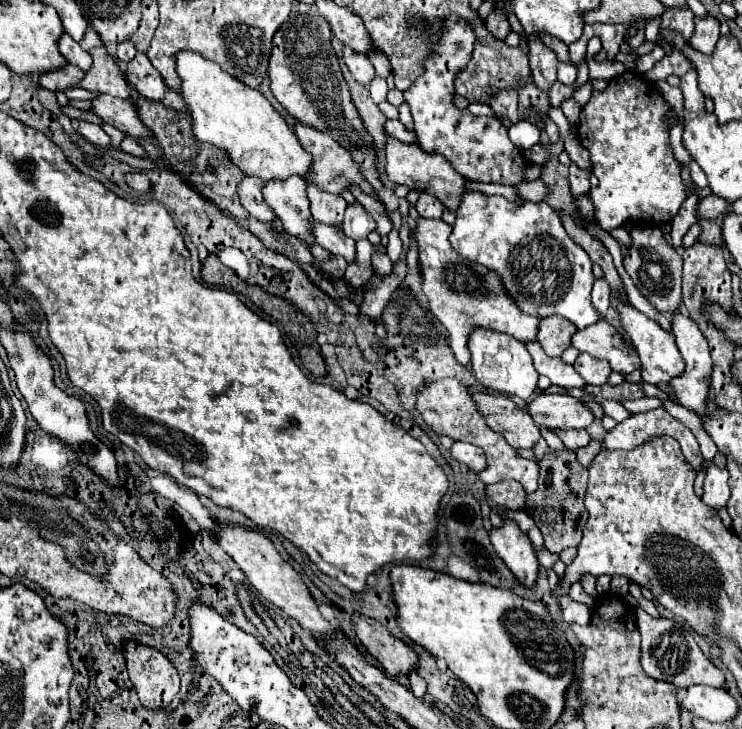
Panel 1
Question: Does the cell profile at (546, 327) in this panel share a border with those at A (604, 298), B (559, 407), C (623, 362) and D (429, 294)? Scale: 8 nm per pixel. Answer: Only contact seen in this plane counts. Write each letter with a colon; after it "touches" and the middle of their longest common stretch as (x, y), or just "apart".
A: apart
B: apart
C: touches (572, 336)
D: touches (537, 330)

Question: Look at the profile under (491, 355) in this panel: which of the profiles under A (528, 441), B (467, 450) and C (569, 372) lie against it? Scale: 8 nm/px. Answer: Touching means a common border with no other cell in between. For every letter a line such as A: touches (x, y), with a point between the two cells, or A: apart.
A: touches (498, 393)
B: apart
C: touches (532, 359)

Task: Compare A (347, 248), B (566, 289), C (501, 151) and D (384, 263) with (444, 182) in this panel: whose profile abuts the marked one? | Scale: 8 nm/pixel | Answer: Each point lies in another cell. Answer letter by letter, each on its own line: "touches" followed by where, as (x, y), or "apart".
A: apart
B: touches (460, 200)
C: touches (445, 158)
D: apart

